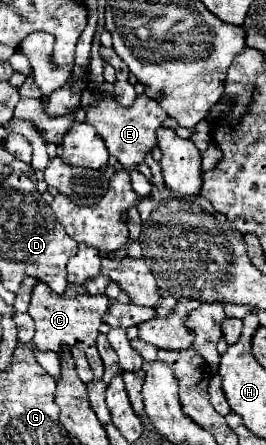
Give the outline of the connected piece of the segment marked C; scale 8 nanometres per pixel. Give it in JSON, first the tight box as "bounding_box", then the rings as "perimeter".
{"bounding_box":[29,283,109,381],"perimeter":[[[37,283],[33,289],[31,305],[29,305],[29,315],[35,321],[35,337],[33,343],[39,351],[55,351],[65,347],[77,347],[87,355],[87,361],[93,371],[93,379],[99,381],[103,377],[103,363],[95,347],[95,339],[99,335],[99,327],[103,323],[103,313],[109,307],[109,297],[107,295],[89,295],[85,287],[73,287],[69,285],[65,295],[53,293],[45,283]]]}

